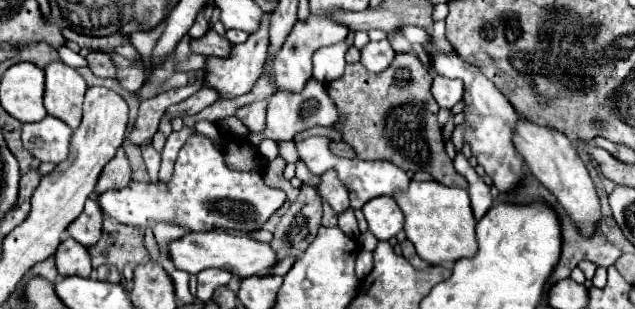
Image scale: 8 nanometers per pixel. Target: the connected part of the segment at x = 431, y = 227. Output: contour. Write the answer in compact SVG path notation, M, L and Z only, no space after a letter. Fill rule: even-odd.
M411 180L406 191L396 191L394 199L404 213L406 237L414 243L416 253L430 265L454 263L462 257L476 255L476 219L472 215L468 191L447 187L435 180L418 182Z

